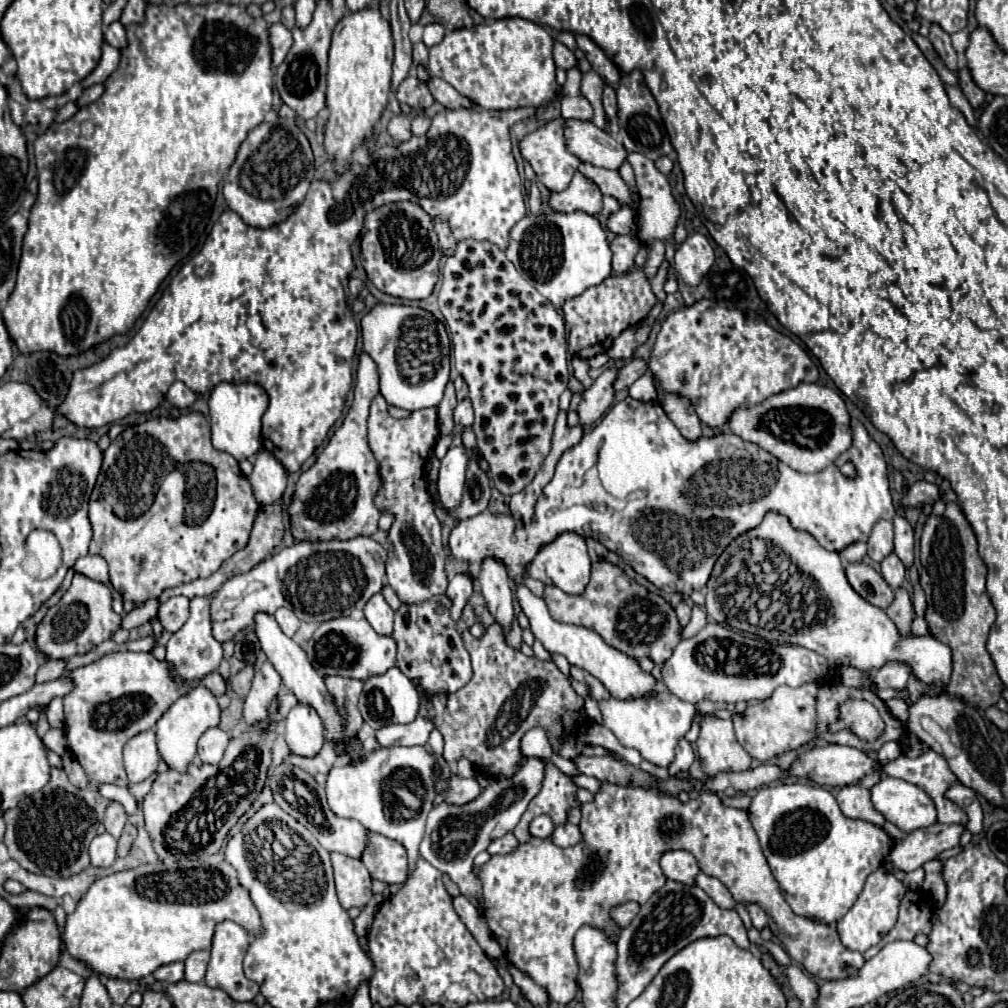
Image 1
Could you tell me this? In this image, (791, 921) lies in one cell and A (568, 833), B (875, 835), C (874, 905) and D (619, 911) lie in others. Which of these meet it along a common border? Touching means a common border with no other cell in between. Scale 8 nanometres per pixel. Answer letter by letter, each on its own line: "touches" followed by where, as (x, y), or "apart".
A: touches (581, 837)
B: touches (776, 878)
C: touches (842, 943)
D: touches (617, 905)

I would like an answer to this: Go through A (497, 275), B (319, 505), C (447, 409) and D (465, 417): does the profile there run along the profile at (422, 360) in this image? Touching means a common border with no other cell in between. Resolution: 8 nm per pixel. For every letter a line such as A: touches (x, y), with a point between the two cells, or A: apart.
A: touches (448, 337)
B: touches (377, 368)
C: touches (443, 392)
D: apart

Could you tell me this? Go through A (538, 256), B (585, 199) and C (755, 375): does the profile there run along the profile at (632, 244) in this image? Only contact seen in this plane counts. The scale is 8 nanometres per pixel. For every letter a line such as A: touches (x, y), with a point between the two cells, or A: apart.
A: touches (611, 253)
B: apart
C: apart

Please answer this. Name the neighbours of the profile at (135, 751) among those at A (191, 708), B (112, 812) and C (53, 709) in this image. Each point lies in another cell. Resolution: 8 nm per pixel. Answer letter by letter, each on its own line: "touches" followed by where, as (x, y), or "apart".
A: touches (155, 743)
B: apart
C: apart

